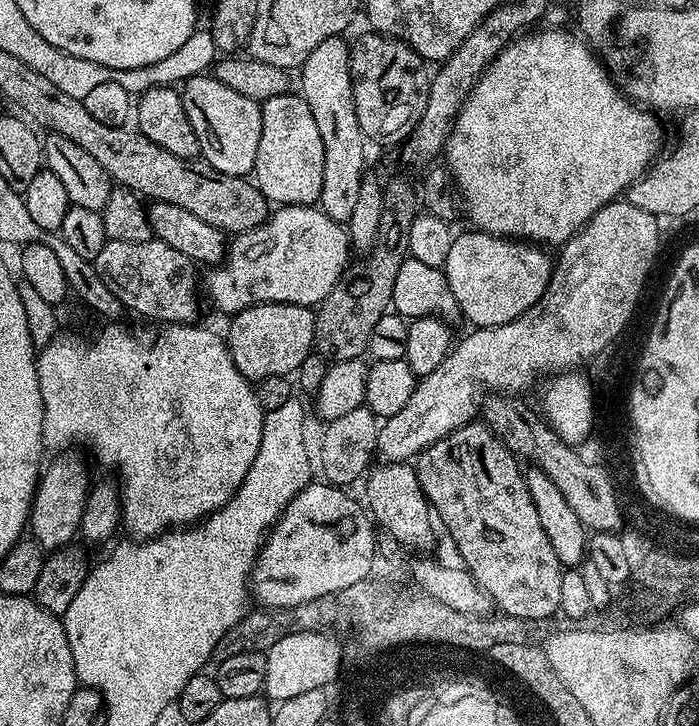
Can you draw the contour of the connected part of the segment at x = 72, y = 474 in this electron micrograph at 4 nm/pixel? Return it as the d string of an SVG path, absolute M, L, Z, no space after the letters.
M60 454L55 457L52 465L43 469L36 485L36 493L32 495L32 508L28 511L27 527L31 539L36 541L45 553L57 552L59 548L69 547L77 539L80 523L87 502L90 481L85 466L70 454Z

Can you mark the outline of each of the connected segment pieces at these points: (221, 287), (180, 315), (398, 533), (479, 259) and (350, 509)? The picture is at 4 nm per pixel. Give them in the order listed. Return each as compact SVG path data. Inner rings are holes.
M307 204L277 207L264 223L245 232L235 233L227 245L223 260L209 267L202 276L202 292L220 312L235 314L251 304L307 304L319 306L340 283L348 264L350 241L347 227L330 218L324 209Z
M155 238L146 242L108 239L94 263L102 282L110 286L110 294L117 296L127 311L129 308L140 316L149 316L149 321L168 324L186 324L197 319L198 268L186 254L178 254L174 246L166 246L166 242Z
M408 462L381 463L379 467L373 467L366 476L366 481L368 480L366 508L371 519L381 529L384 527L402 547L413 548L416 554L431 553L432 543L436 540L436 532L432 529L434 513L418 482L415 467Z
M467 230L455 237L450 246L450 254L446 257L446 262L442 269L446 282L450 282L450 290L460 307L460 316L468 319L472 326L476 328L496 328L499 324L509 324L514 318L518 318L524 312L529 312L535 304L542 298L544 292L548 291L548 284L552 280L552 271L554 269L553 257L548 257L543 247L537 246L532 242L525 242L520 238L509 238L506 236L495 236L492 232L482 232L479 230Z
M310 482L286 506L279 520L272 525L256 558L256 567L250 577L254 596L261 600L265 609L288 608L324 594L334 594L346 584L360 580L368 570L372 554L372 539L378 536L377 529L366 511L352 496L347 496L343 487L327 482Z

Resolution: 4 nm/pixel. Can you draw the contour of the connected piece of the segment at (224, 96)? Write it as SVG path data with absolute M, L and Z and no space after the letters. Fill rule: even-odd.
M205 74L185 80L182 95L186 106L186 118L198 134L200 156L204 163L214 166L222 174L247 177L255 169L258 154L258 138L262 134L261 105L222 86L215 75Z

